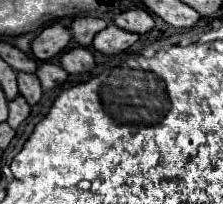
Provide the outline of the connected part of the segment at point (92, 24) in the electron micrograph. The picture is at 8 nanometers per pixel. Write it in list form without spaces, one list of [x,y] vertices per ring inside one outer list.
[[[77,17],[71,23],[71,35],[81,47],[89,47],[93,37],[105,27],[107,27],[105,19],[99,19],[99,17]]]

